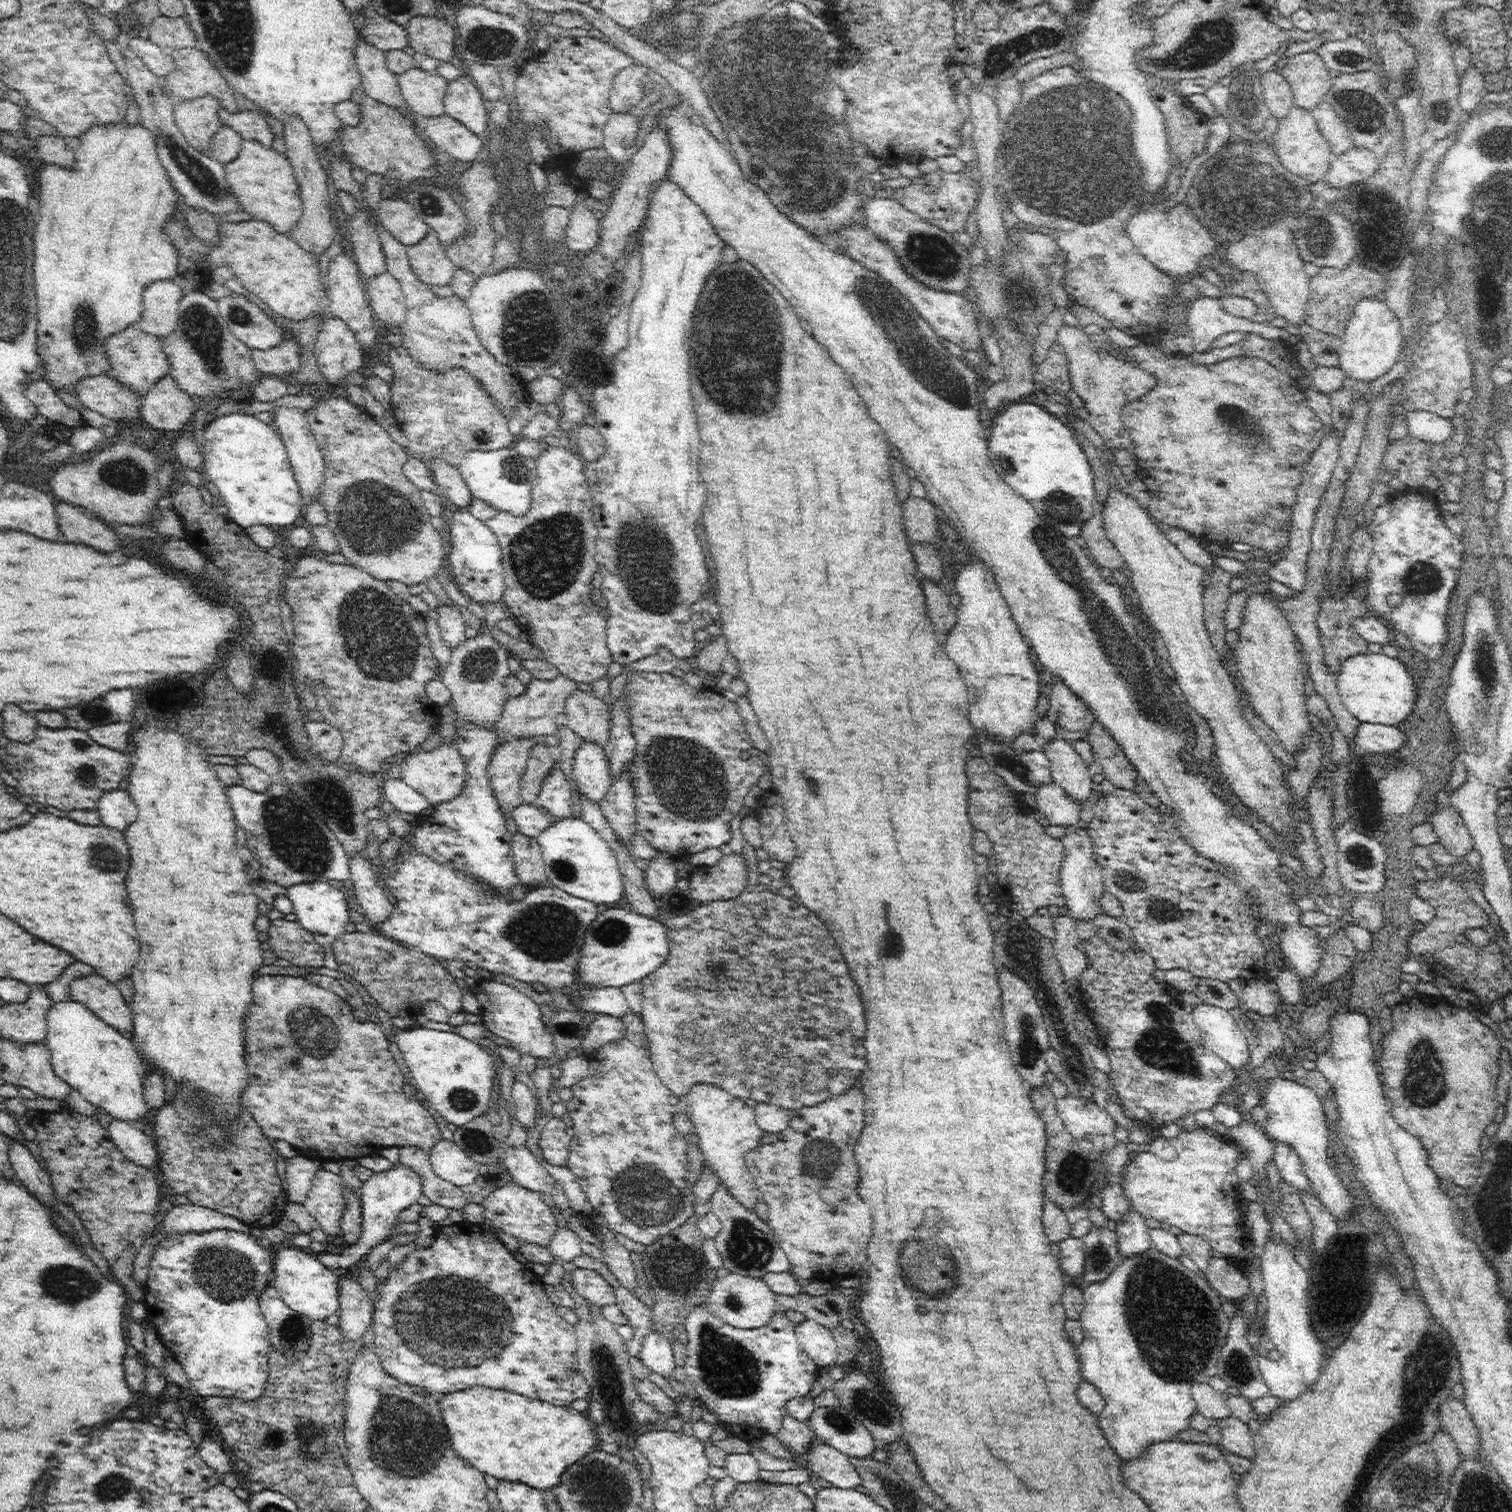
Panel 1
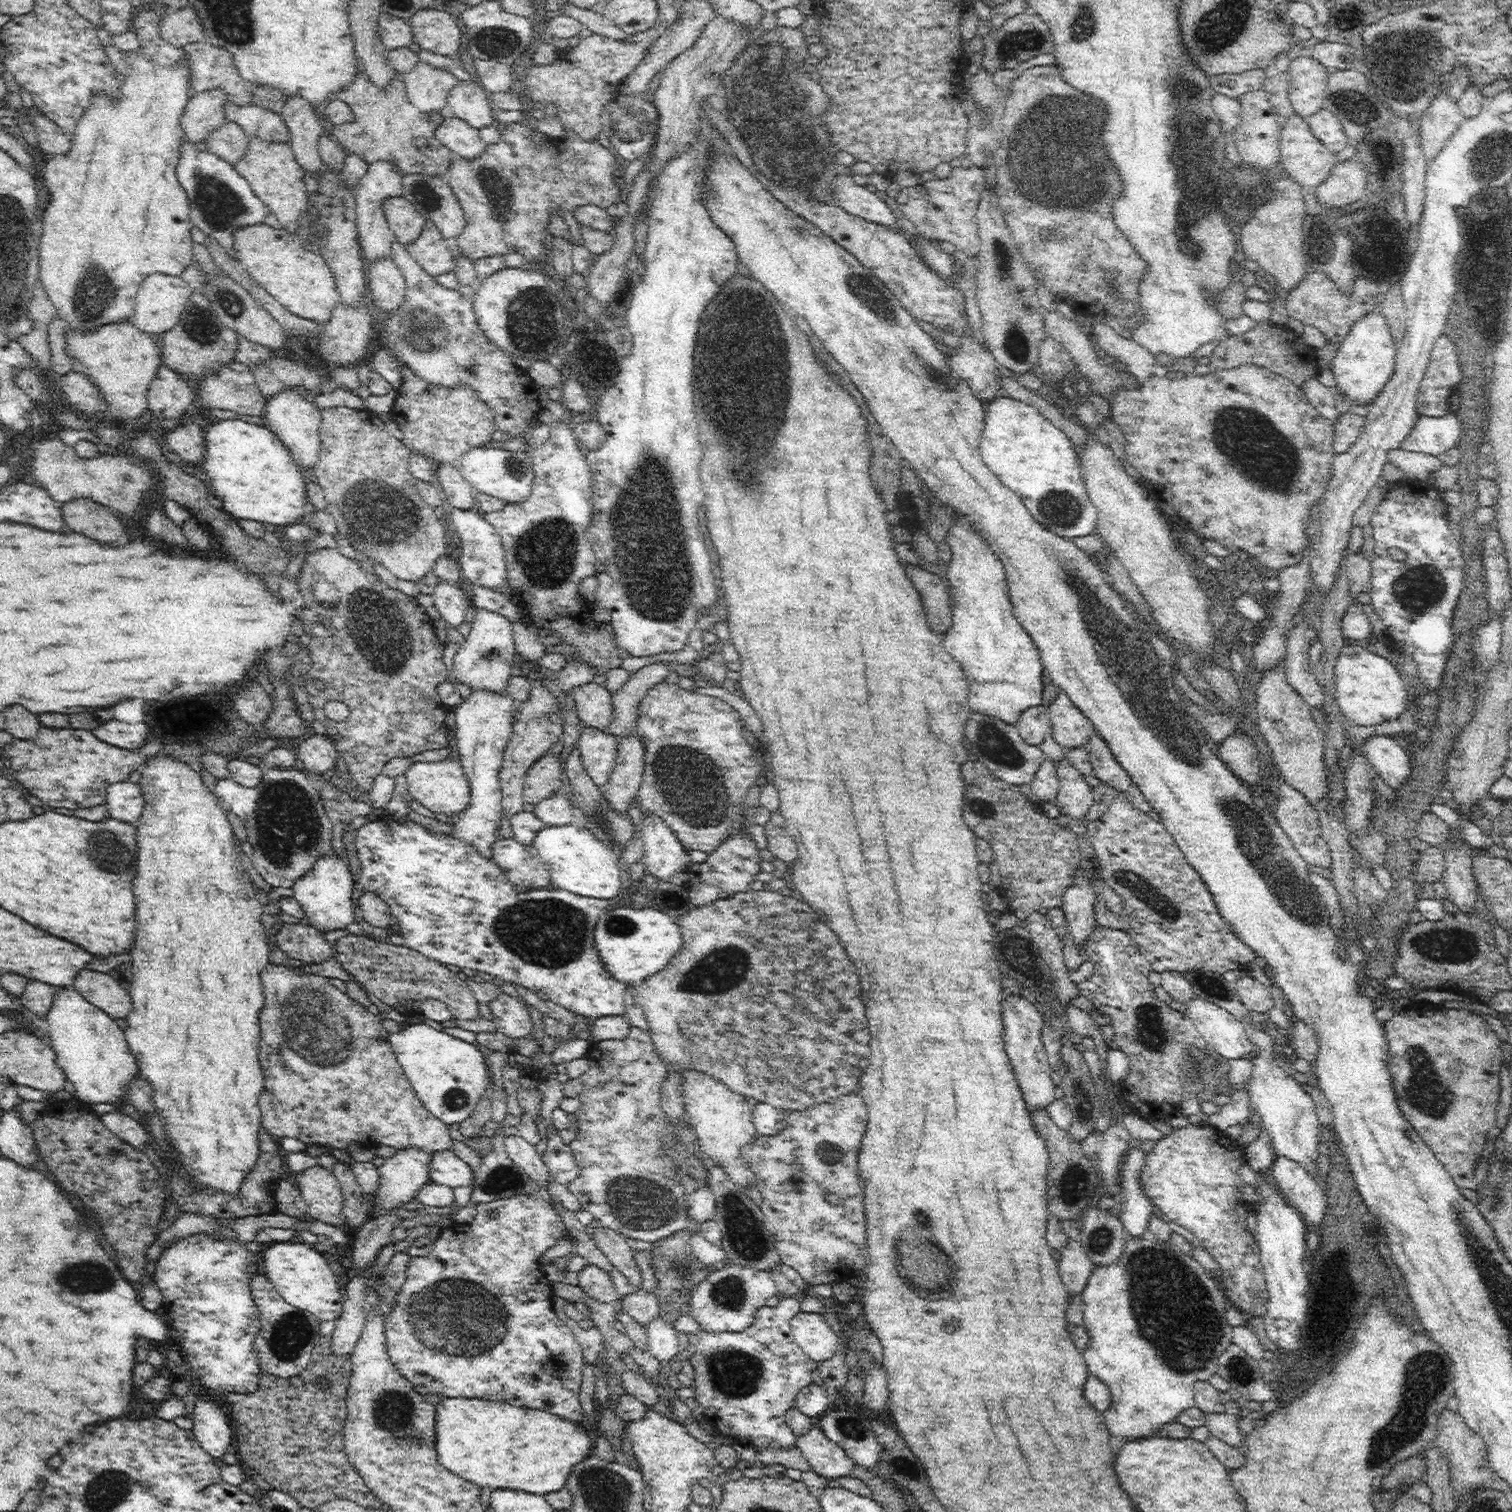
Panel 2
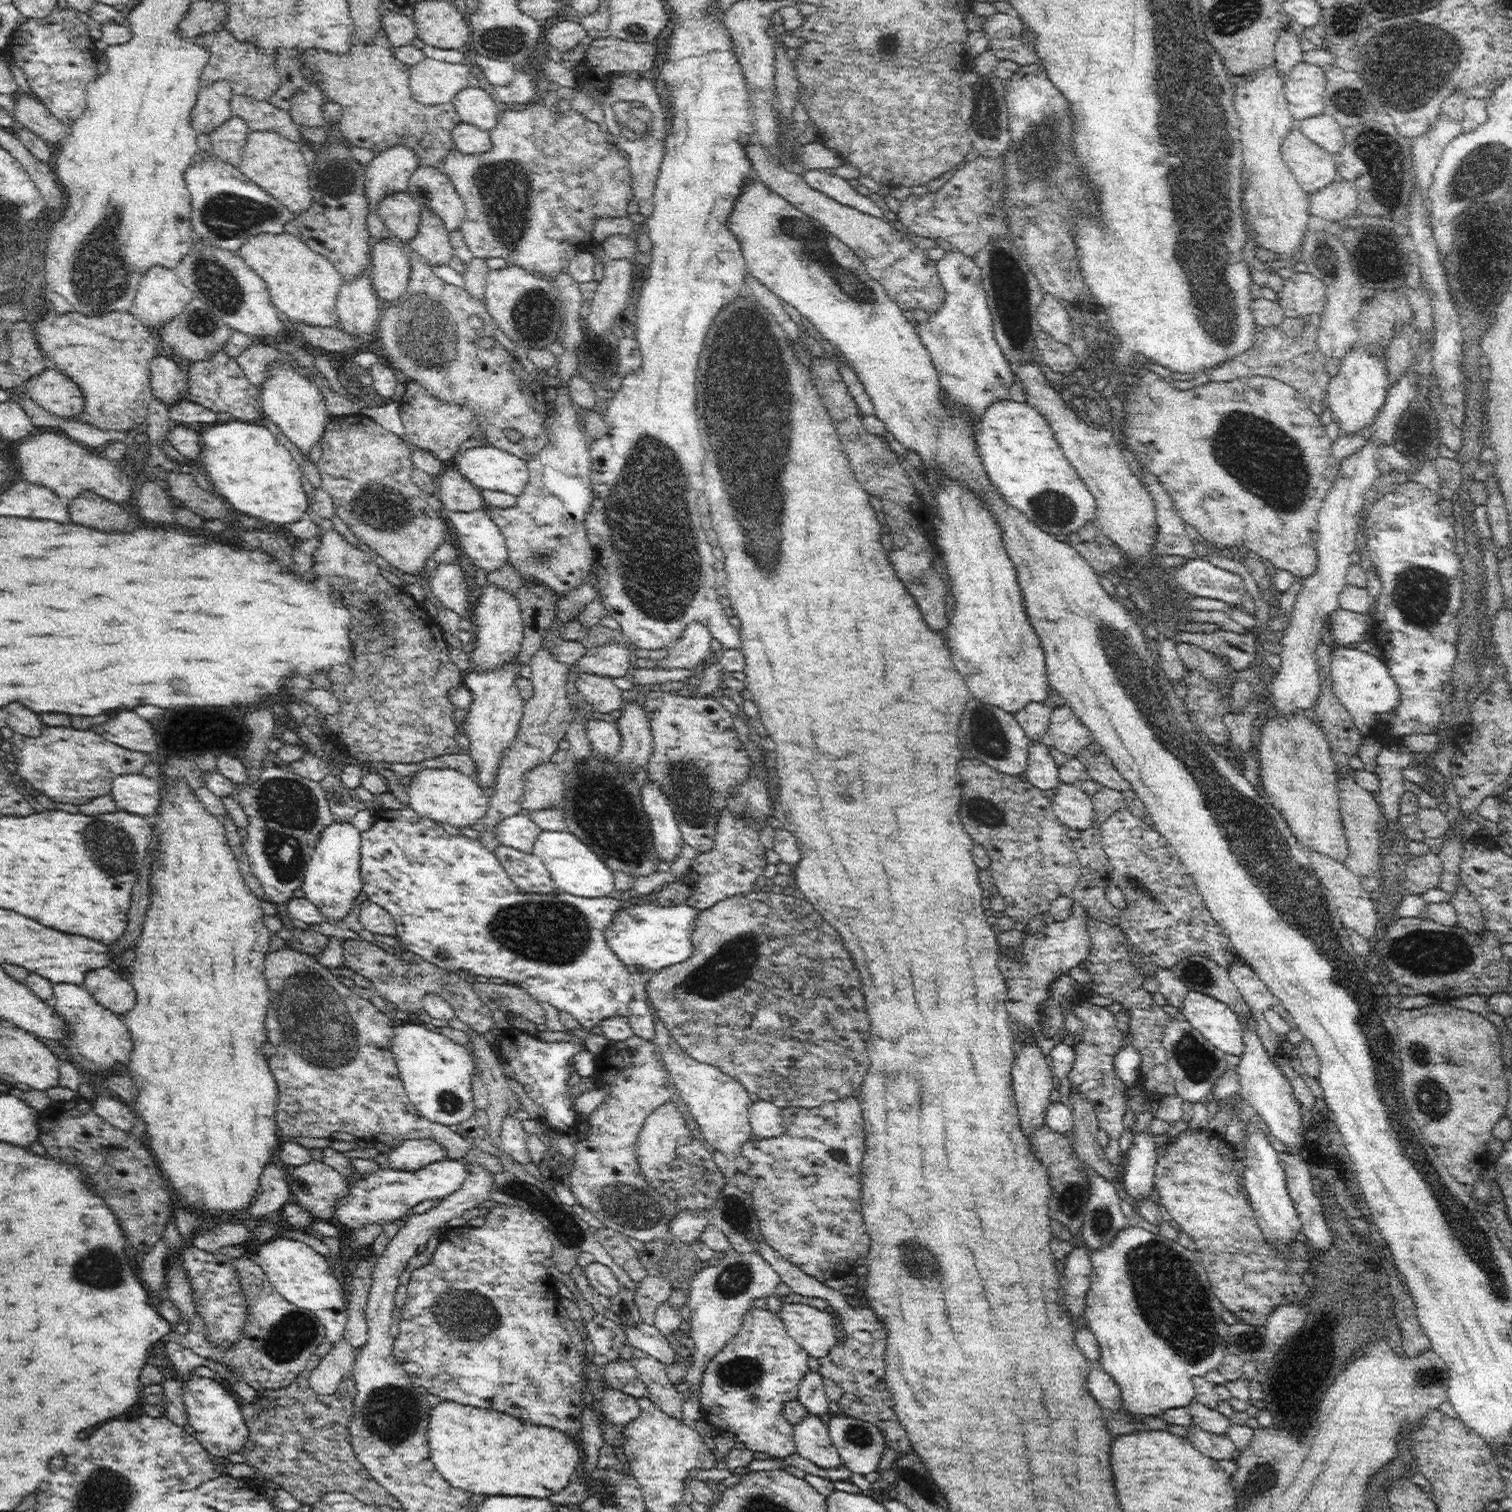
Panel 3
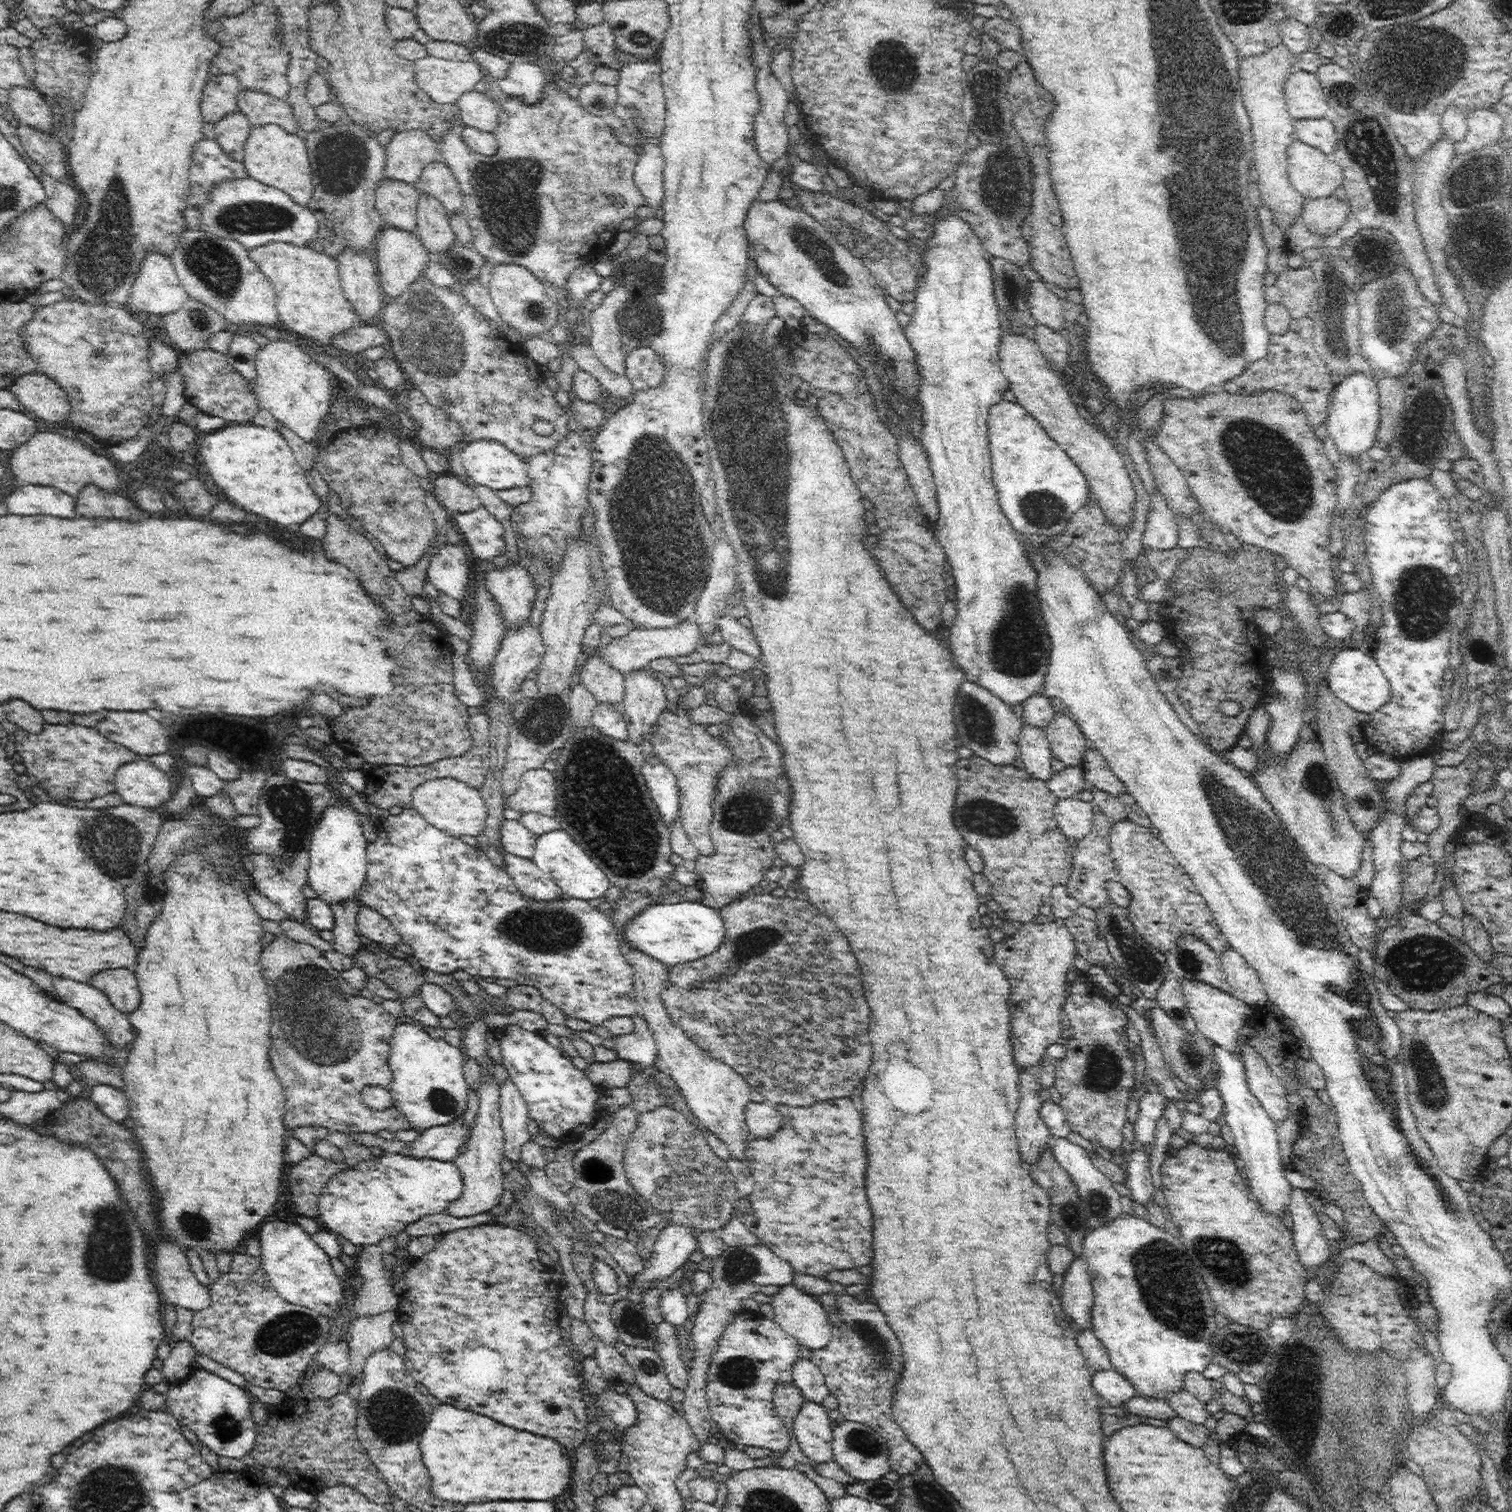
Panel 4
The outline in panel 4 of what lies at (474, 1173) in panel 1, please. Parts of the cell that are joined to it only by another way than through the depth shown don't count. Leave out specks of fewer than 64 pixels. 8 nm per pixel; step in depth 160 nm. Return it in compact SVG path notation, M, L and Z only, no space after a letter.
M376 1152L372 1160L335 1174L328 1181L319 1200L320 1216L335 1234L347 1238L354 1245L378 1244L385 1236L396 1237L400 1230L418 1220L420 1216L442 1212L450 1200L460 1196L462 1186L461 1172L452 1161L415 1160L400 1154L390 1156Z

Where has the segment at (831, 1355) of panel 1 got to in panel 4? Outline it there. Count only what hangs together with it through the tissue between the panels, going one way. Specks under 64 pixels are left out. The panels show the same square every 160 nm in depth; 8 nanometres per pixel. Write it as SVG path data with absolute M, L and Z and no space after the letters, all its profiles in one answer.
M788 1283L773 1296L775 1321L800 1344L812 1350L824 1348L834 1327L828 1323L828 1309L817 1300Z

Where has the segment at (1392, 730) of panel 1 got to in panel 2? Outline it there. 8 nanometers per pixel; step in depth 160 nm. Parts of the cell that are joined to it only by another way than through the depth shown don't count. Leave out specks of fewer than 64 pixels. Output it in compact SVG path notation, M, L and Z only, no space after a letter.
M1372 734L1361 744L1361 751L1367 756L1373 772L1382 776L1384 782L1396 788L1410 774L1406 751L1389 734Z

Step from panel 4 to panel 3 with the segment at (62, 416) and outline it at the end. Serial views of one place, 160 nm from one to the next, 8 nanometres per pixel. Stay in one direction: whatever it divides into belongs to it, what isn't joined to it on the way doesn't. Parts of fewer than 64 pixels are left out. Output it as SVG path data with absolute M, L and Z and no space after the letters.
M60 368L45 369L34 375L24 384L22 392L58 416L80 416L86 408L86 398L78 382Z

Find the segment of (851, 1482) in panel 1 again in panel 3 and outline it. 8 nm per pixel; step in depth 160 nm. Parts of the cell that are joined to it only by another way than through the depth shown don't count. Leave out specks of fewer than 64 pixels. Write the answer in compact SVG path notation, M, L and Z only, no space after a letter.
M808 1415L793 1426L795 1450L822 1470L836 1470L844 1465L838 1449L831 1441L825 1417Z

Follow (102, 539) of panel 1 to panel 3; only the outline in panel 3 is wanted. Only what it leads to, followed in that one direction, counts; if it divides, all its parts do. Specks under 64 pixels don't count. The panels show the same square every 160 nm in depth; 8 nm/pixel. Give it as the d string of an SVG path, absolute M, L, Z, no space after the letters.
M92 491L80 493L68 510L74 524L100 532L120 532L128 524L128 514L118 504L108 502Z

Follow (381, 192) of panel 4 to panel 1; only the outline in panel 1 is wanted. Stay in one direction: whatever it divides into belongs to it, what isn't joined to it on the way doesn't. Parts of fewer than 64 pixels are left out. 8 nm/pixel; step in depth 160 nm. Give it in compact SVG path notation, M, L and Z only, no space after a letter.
M404 197L382 199L376 213L383 227L406 246L418 244L430 230Z

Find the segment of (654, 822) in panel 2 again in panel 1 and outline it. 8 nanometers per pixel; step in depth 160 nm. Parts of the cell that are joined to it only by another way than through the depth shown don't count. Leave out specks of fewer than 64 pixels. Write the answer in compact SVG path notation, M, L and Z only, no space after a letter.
M659 853L657 861L651 861L645 871L644 884L650 898L661 898L664 893L673 890L678 879L674 873L674 862L666 853Z

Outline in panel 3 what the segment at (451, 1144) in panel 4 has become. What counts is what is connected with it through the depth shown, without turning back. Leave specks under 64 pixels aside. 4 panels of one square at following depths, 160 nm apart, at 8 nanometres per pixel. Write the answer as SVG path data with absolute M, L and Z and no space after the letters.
M407 1140L393 1147L381 1161L382 1167L390 1171L414 1174L444 1156L445 1151L434 1141Z

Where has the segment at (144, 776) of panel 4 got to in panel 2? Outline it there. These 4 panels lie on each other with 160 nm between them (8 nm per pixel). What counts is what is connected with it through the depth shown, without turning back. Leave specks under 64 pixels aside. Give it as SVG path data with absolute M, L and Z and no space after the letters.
M118 782L108 788L104 807L108 809L108 816L114 822L134 825L142 814L144 797L136 783Z

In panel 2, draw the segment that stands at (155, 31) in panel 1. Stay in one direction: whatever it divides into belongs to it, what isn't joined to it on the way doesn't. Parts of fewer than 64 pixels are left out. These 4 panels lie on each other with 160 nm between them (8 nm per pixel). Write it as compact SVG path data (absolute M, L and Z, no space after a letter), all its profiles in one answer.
M190 6L173 13L166 12L158 22L158 32L163 41L179 49L190 43L200 43L204 39L200 19Z

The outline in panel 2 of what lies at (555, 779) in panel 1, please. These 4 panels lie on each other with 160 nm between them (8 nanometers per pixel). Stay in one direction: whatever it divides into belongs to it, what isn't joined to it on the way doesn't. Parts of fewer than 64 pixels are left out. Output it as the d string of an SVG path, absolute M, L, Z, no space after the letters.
M558 786L550 796L535 805L534 811L546 825L564 825L572 822L572 810L576 806L572 802L572 798L566 798L566 794Z

